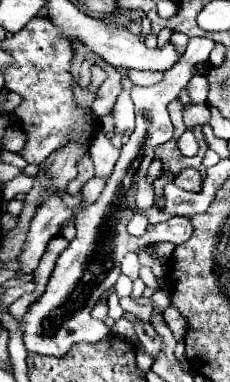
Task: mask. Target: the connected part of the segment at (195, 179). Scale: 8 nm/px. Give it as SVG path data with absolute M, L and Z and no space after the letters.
M183 169L179 177L175 177L175 185L185 191L199 191L201 189L201 175L197 169Z

